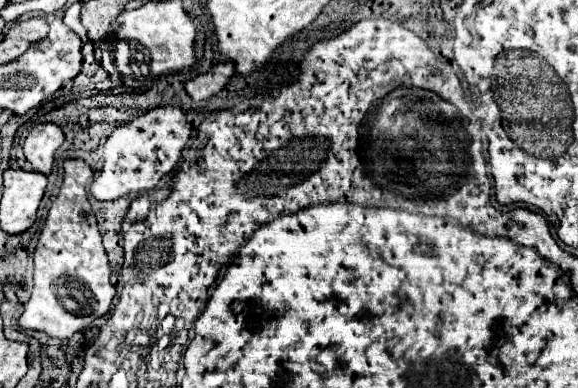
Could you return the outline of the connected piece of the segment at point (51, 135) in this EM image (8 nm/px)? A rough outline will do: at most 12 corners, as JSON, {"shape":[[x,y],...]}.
{"shape":[[40,123],[22,149],[34,171],[50,175],[64,143],[56,123]]}

